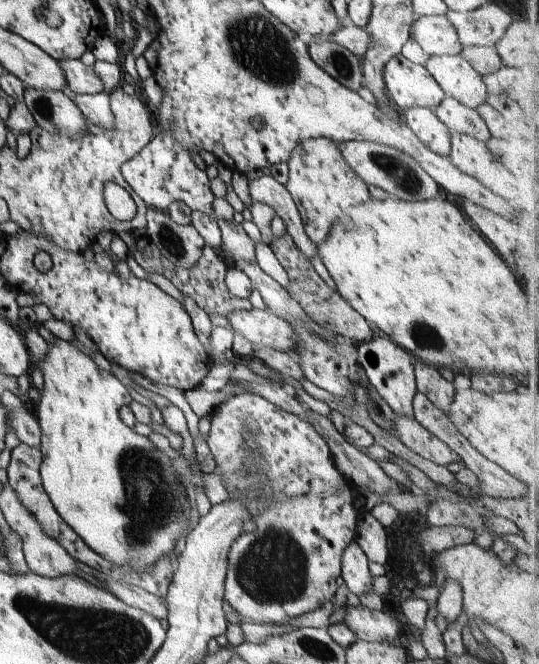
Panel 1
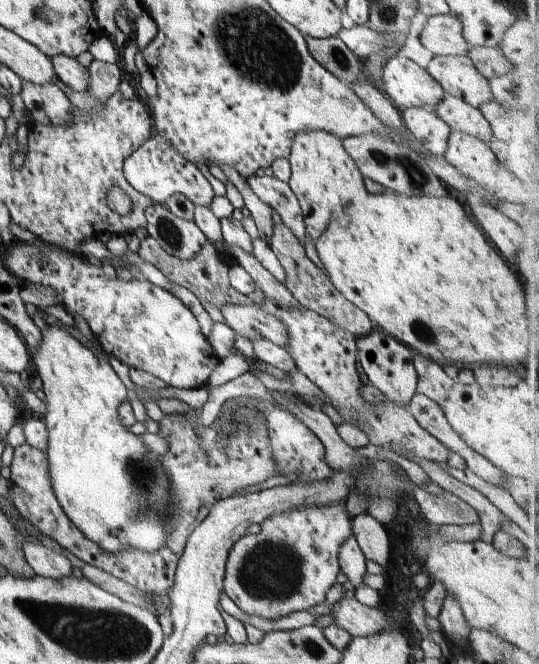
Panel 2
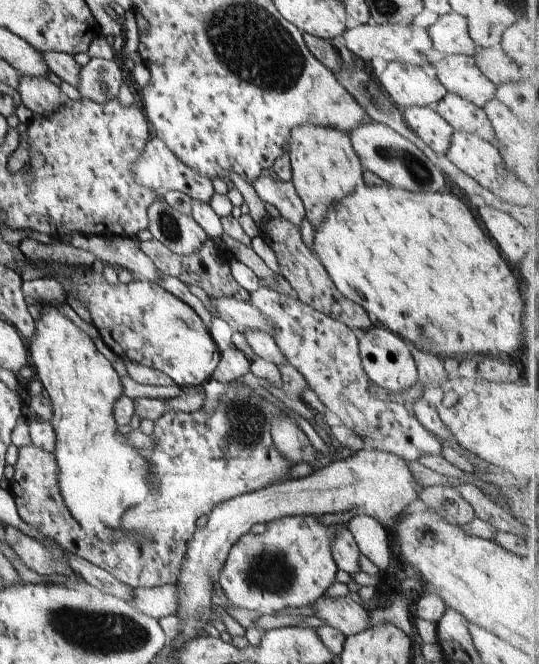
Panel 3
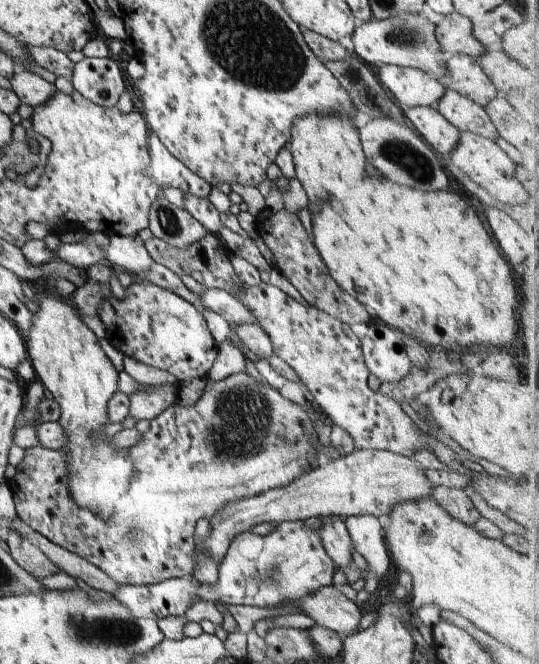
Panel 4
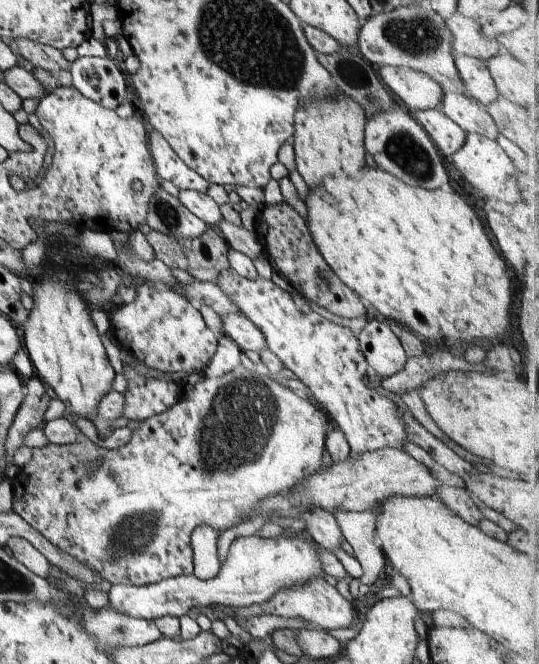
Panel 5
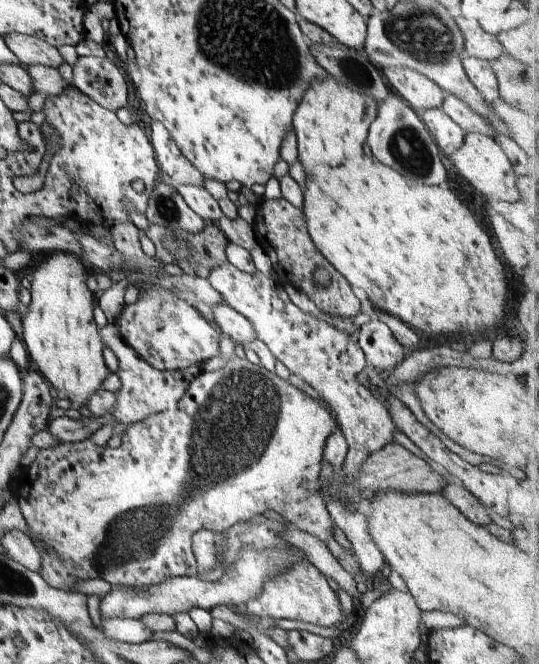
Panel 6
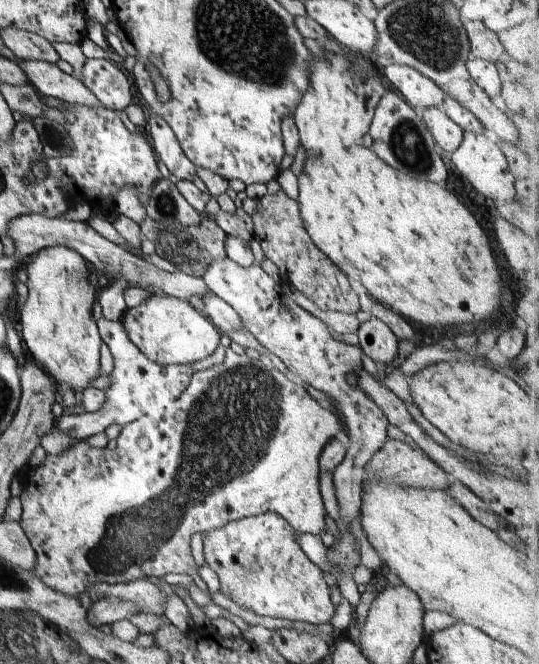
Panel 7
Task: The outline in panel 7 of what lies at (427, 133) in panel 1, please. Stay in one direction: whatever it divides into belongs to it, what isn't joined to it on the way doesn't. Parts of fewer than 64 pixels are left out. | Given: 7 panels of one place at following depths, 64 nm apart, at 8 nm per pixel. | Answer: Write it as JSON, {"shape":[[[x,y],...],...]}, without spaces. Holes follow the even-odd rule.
{"shape":[[[442,108],[424,110],[423,122],[432,134],[435,144],[446,152],[454,153],[463,140],[463,131],[456,122],[448,118]]]}

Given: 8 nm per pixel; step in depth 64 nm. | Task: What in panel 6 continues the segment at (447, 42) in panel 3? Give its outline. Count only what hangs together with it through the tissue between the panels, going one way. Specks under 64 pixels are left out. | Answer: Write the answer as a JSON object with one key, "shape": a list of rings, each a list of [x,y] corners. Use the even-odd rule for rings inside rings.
{"shape":[[[456,14],[454,20],[465,40],[465,57],[493,62],[505,54],[499,36],[486,33],[476,19],[466,19]]]}

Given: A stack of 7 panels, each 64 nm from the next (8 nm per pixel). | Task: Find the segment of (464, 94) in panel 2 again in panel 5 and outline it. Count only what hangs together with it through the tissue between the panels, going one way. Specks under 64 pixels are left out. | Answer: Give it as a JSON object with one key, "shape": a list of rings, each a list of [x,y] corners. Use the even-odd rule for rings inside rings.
{"shape":[[[454,55],[458,72],[465,82],[468,96],[486,108],[487,104],[494,102],[500,92],[497,90],[495,80],[489,71],[487,62],[476,57]]]}

